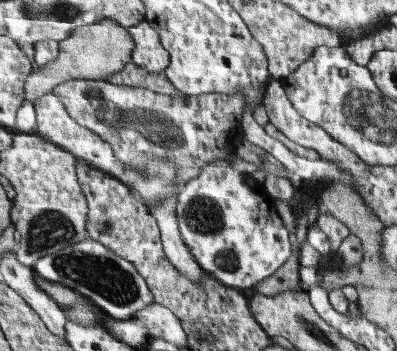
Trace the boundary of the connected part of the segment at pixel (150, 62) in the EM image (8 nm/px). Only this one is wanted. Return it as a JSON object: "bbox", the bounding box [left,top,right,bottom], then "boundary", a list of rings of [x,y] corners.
{"bbox":[128,20,170,73],"boundary":[[[146,20],[128,29],[135,43],[133,64],[152,73],[165,73],[170,67],[170,51],[161,44],[161,35]]]}

